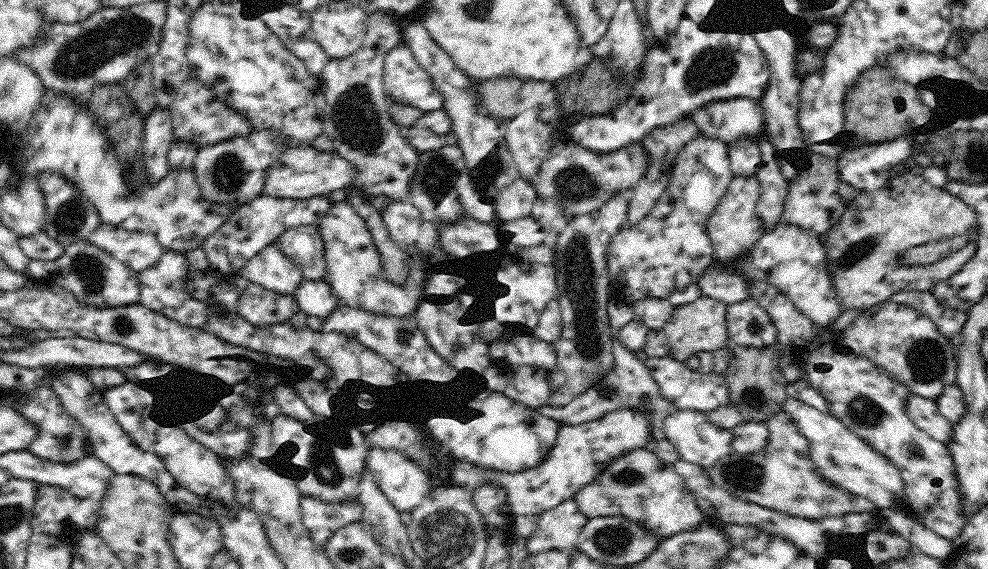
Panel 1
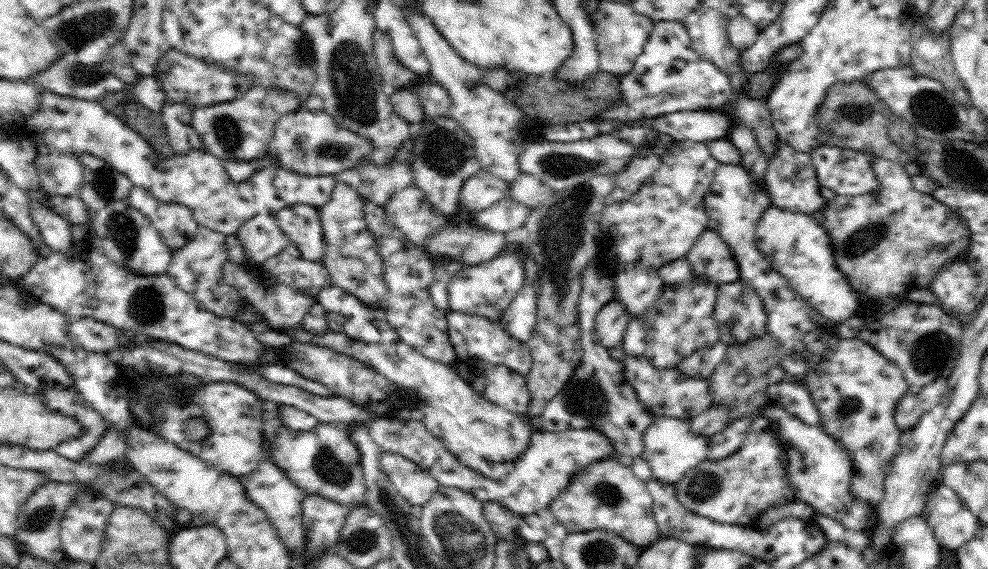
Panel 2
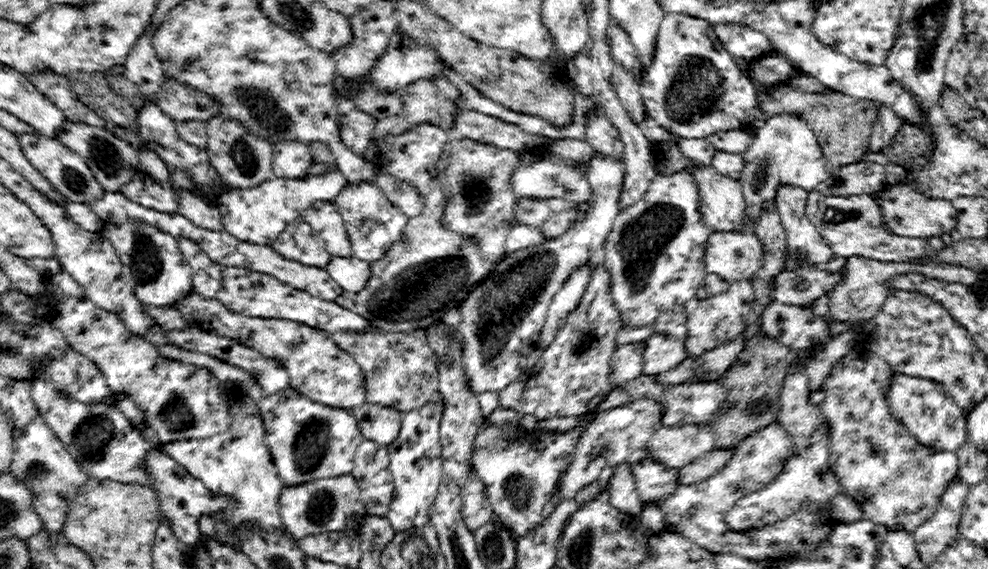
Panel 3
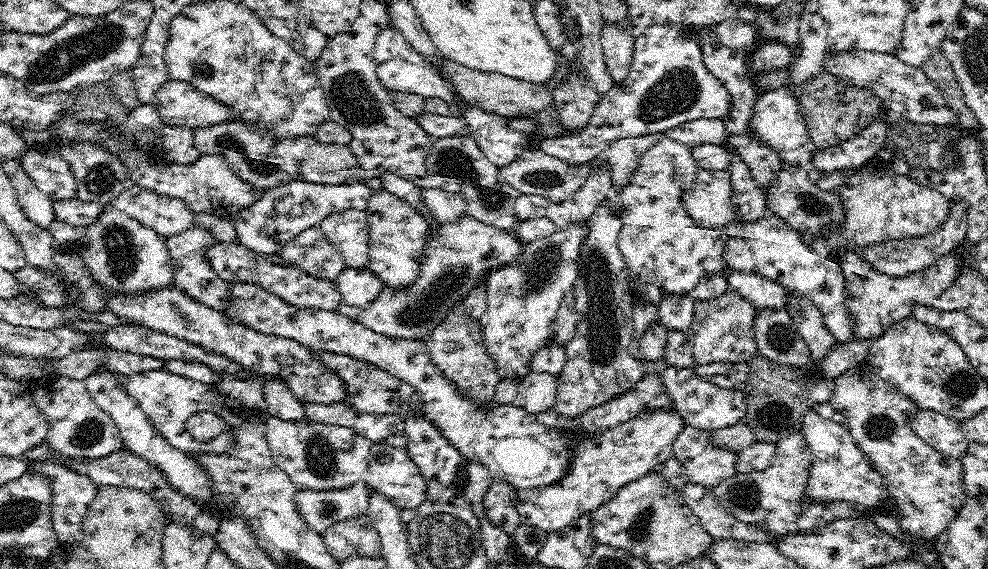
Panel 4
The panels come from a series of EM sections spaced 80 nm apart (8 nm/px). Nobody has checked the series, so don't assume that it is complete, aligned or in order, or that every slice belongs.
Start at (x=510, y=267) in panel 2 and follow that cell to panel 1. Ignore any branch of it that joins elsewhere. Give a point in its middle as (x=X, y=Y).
(x=509, y=302)

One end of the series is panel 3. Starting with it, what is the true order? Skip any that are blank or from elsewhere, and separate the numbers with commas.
3, 4, 1, 2

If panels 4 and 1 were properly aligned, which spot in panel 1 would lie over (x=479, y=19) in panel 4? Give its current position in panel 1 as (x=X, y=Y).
(x=493, y=17)

